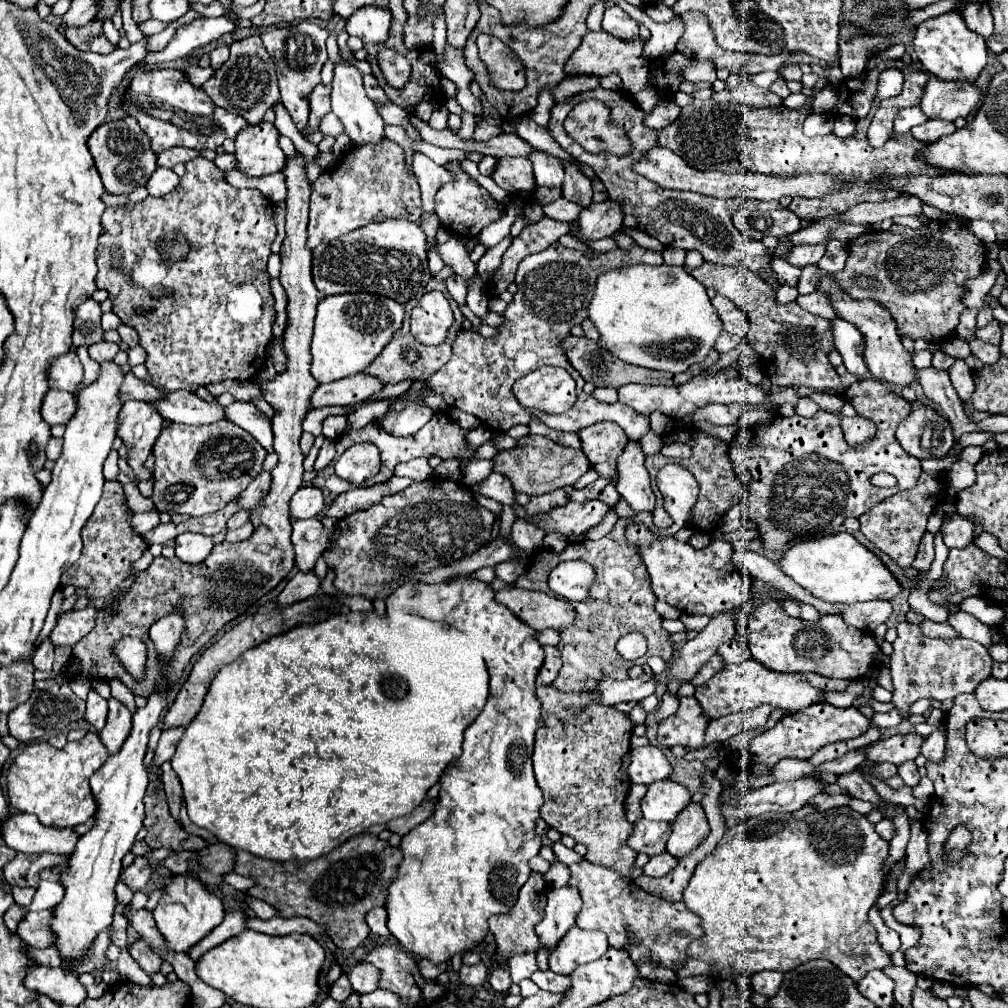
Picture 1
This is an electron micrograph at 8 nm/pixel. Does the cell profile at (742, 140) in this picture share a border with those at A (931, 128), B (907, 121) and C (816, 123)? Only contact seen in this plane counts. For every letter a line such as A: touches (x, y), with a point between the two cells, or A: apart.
A: touches (918, 138)
B: touches (902, 134)
C: touches (811, 136)

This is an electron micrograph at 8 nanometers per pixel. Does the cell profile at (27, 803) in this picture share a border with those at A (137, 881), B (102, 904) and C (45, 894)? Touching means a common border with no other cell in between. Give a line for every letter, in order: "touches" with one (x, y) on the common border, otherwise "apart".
A: apart
B: touches (90, 788)
C: apart

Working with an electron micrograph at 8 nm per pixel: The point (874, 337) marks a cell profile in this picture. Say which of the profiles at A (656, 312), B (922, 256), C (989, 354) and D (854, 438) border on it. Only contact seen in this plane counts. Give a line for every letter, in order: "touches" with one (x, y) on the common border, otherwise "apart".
A: apart
B: touches (872, 299)
C: apart
D: apart

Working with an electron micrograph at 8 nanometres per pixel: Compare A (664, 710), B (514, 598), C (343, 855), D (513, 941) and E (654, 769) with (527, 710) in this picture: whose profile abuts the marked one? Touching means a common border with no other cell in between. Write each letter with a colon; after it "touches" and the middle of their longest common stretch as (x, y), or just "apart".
A: apart
B: touches (512, 612)
C: touches (394, 876)
D: touches (512, 906)
E: apart

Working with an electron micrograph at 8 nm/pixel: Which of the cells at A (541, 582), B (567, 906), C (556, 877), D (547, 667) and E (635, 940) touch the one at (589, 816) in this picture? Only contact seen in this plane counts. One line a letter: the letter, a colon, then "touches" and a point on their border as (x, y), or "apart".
A: touches (571, 691)
B: apart
C: apart
D: touches (544, 684)
E: touches (607, 865)

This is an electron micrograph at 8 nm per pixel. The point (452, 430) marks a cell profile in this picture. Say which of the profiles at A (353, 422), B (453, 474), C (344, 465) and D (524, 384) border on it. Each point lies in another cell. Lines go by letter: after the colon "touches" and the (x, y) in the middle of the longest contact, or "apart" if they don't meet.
A: touches (358, 428)
B: touches (454, 457)
C: touches (376, 451)
D: apart

